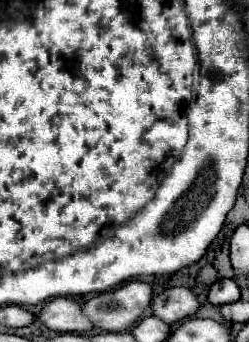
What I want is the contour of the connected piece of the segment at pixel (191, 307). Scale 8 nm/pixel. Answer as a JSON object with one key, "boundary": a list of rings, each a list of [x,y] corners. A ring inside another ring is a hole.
{"boundary":[[[177,286],[177,288],[167,288],[159,296],[155,296],[151,308],[157,318],[165,320],[167,324],[175,324],[195,316],[199,310],[199,300],[189,288]]]}

